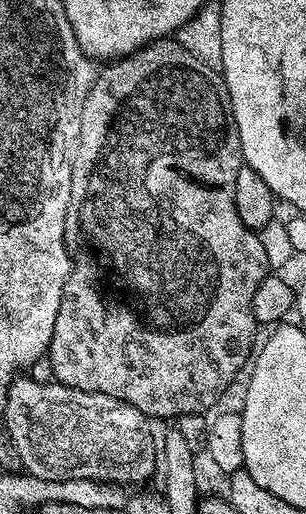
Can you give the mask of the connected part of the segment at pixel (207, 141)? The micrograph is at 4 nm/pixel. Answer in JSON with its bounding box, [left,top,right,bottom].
[47,38,270,418]

